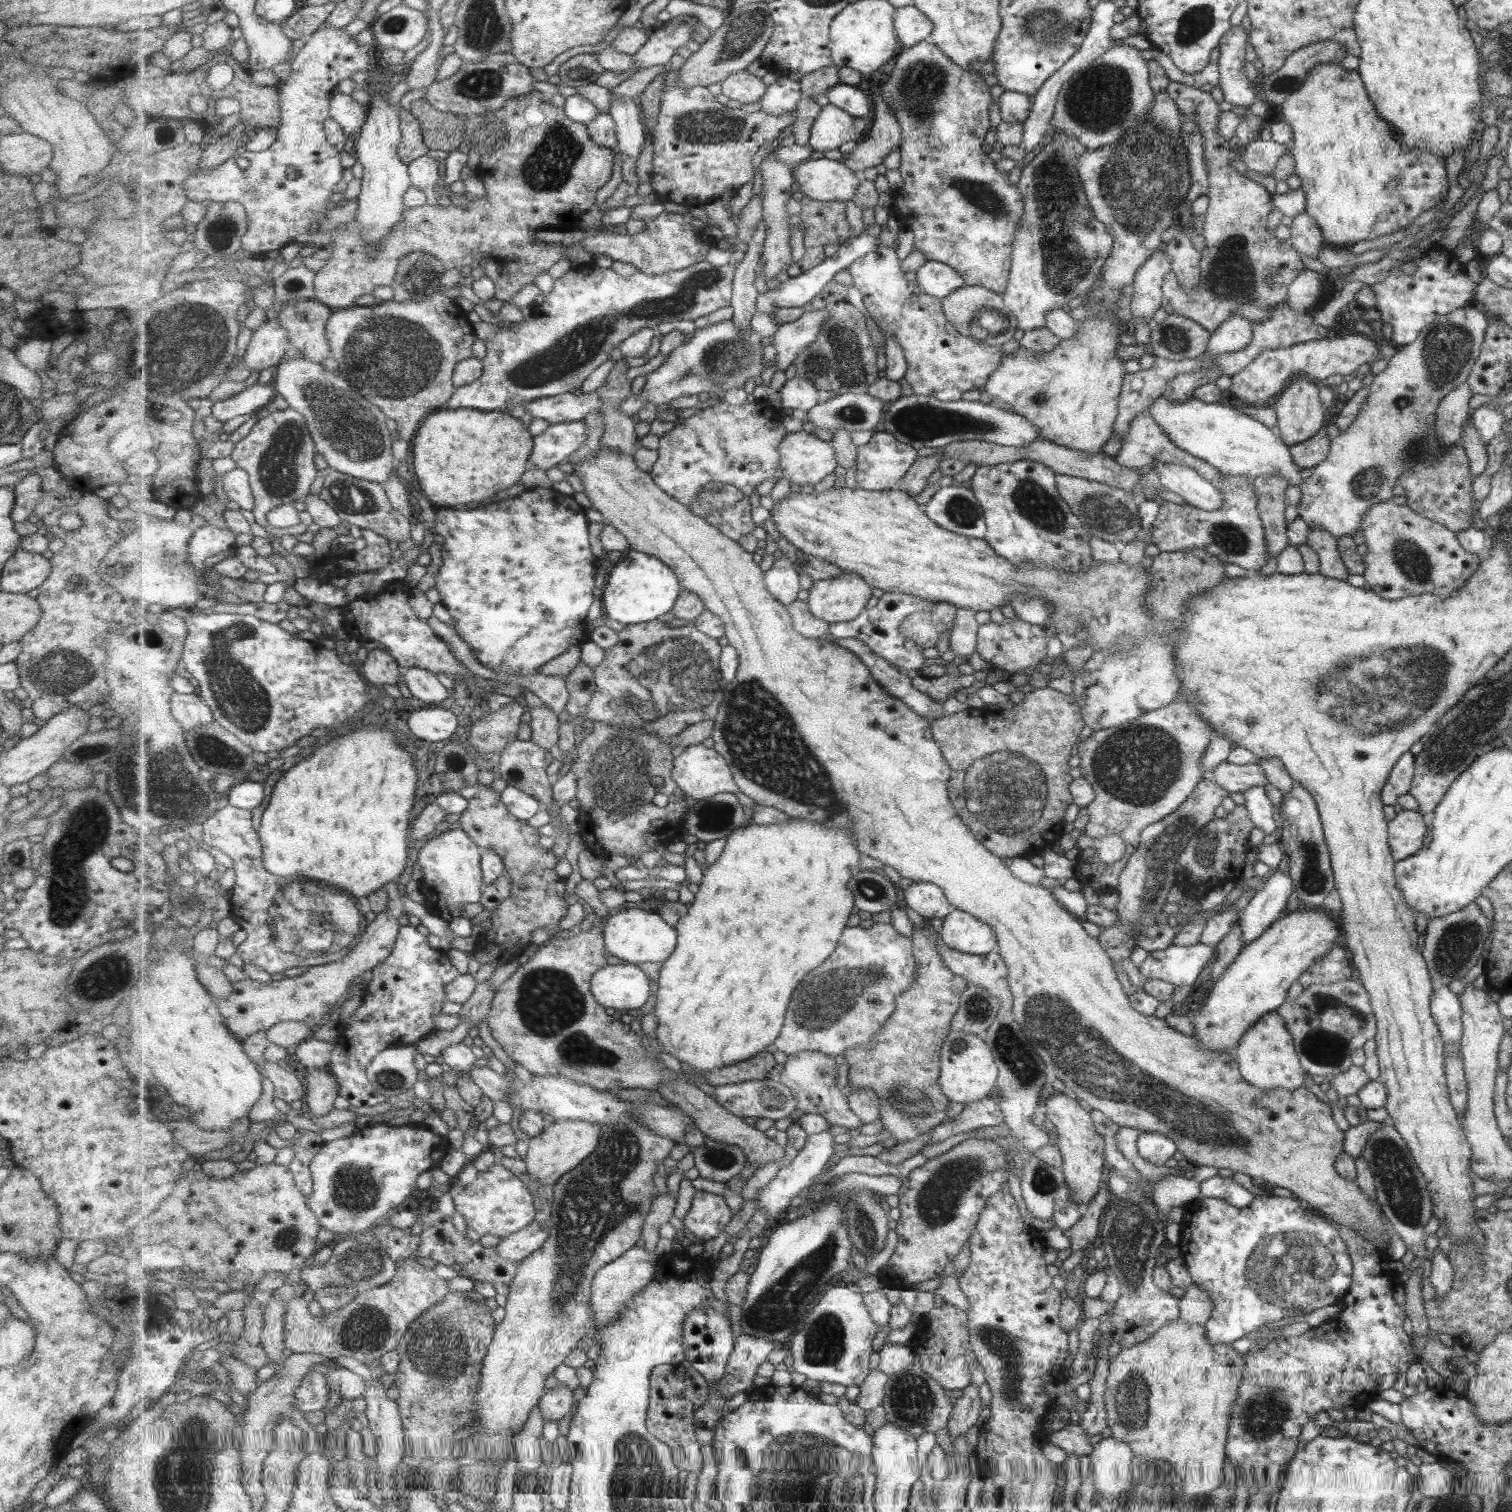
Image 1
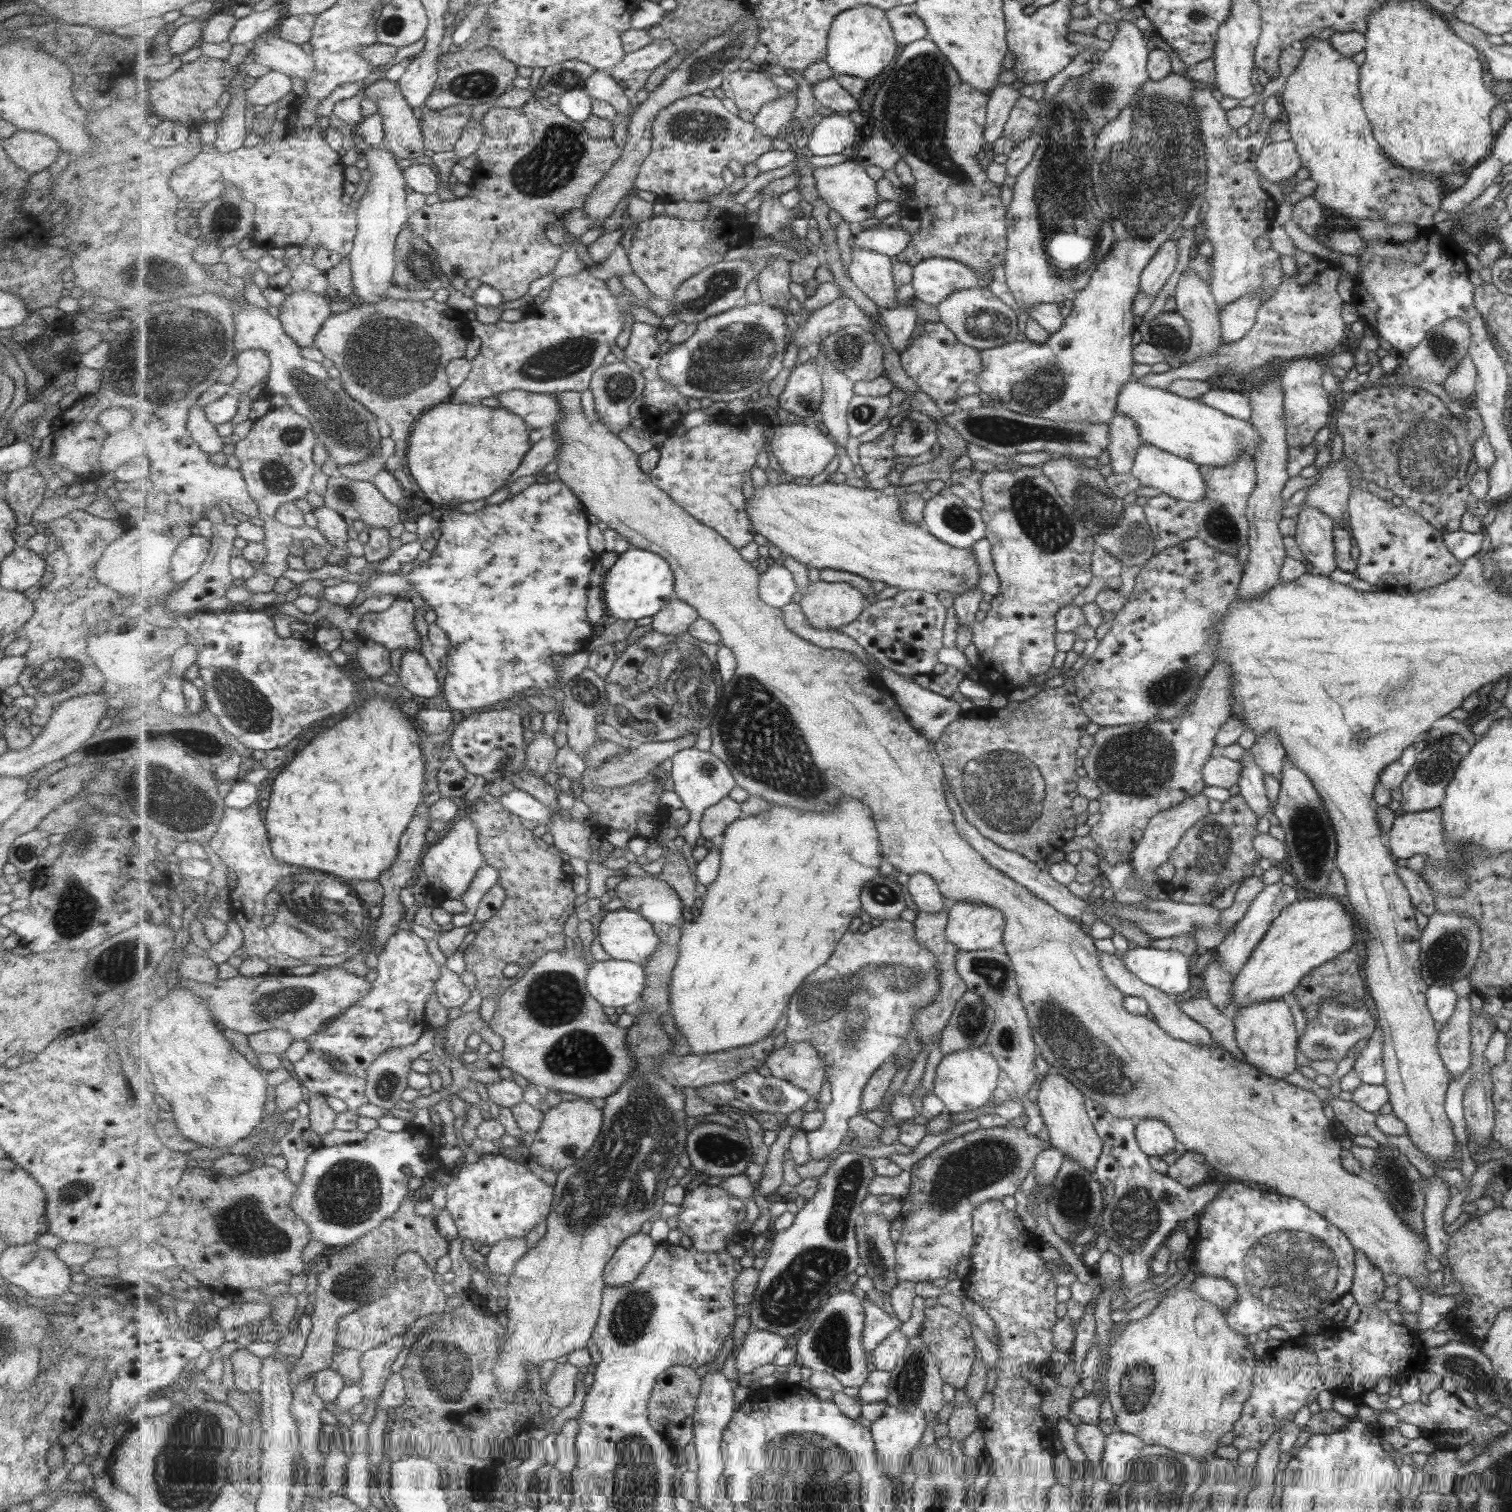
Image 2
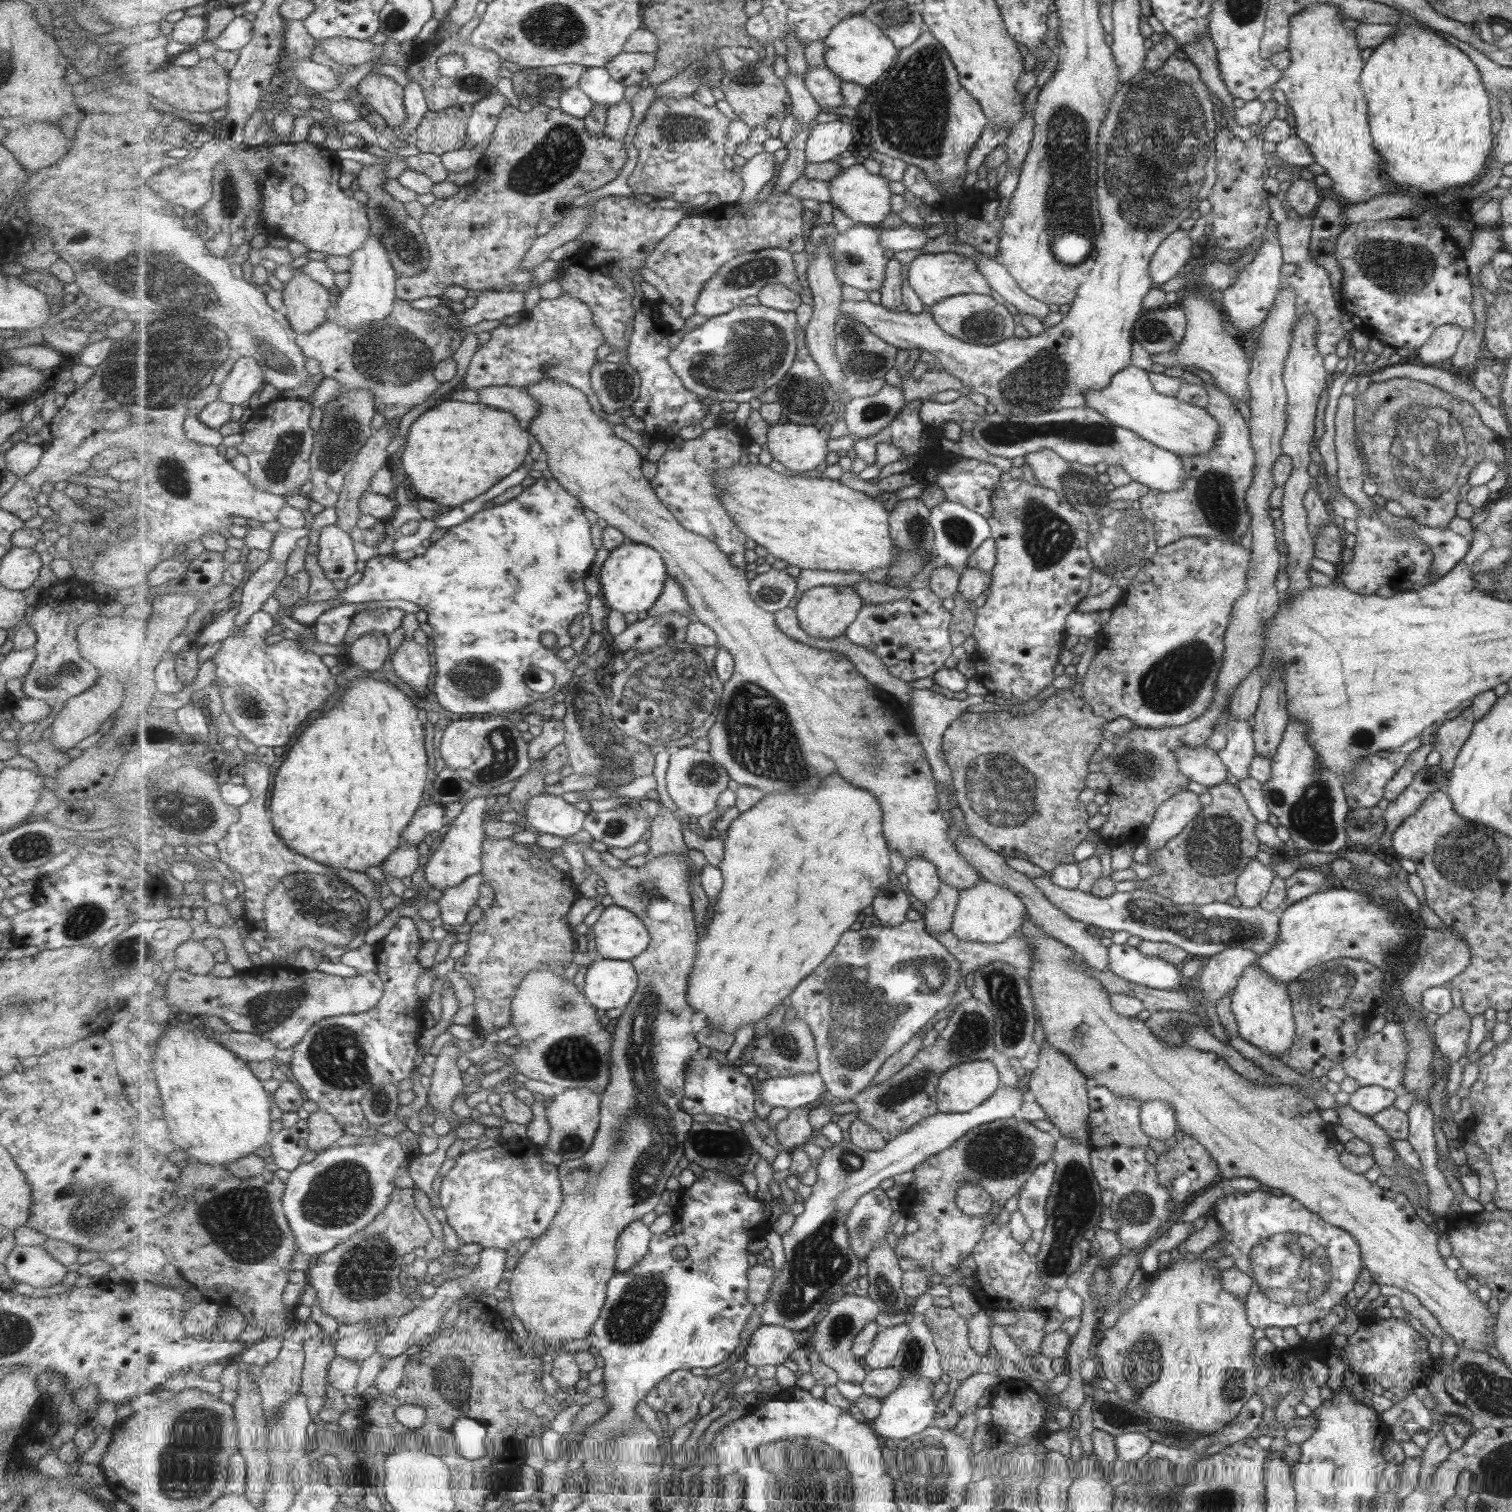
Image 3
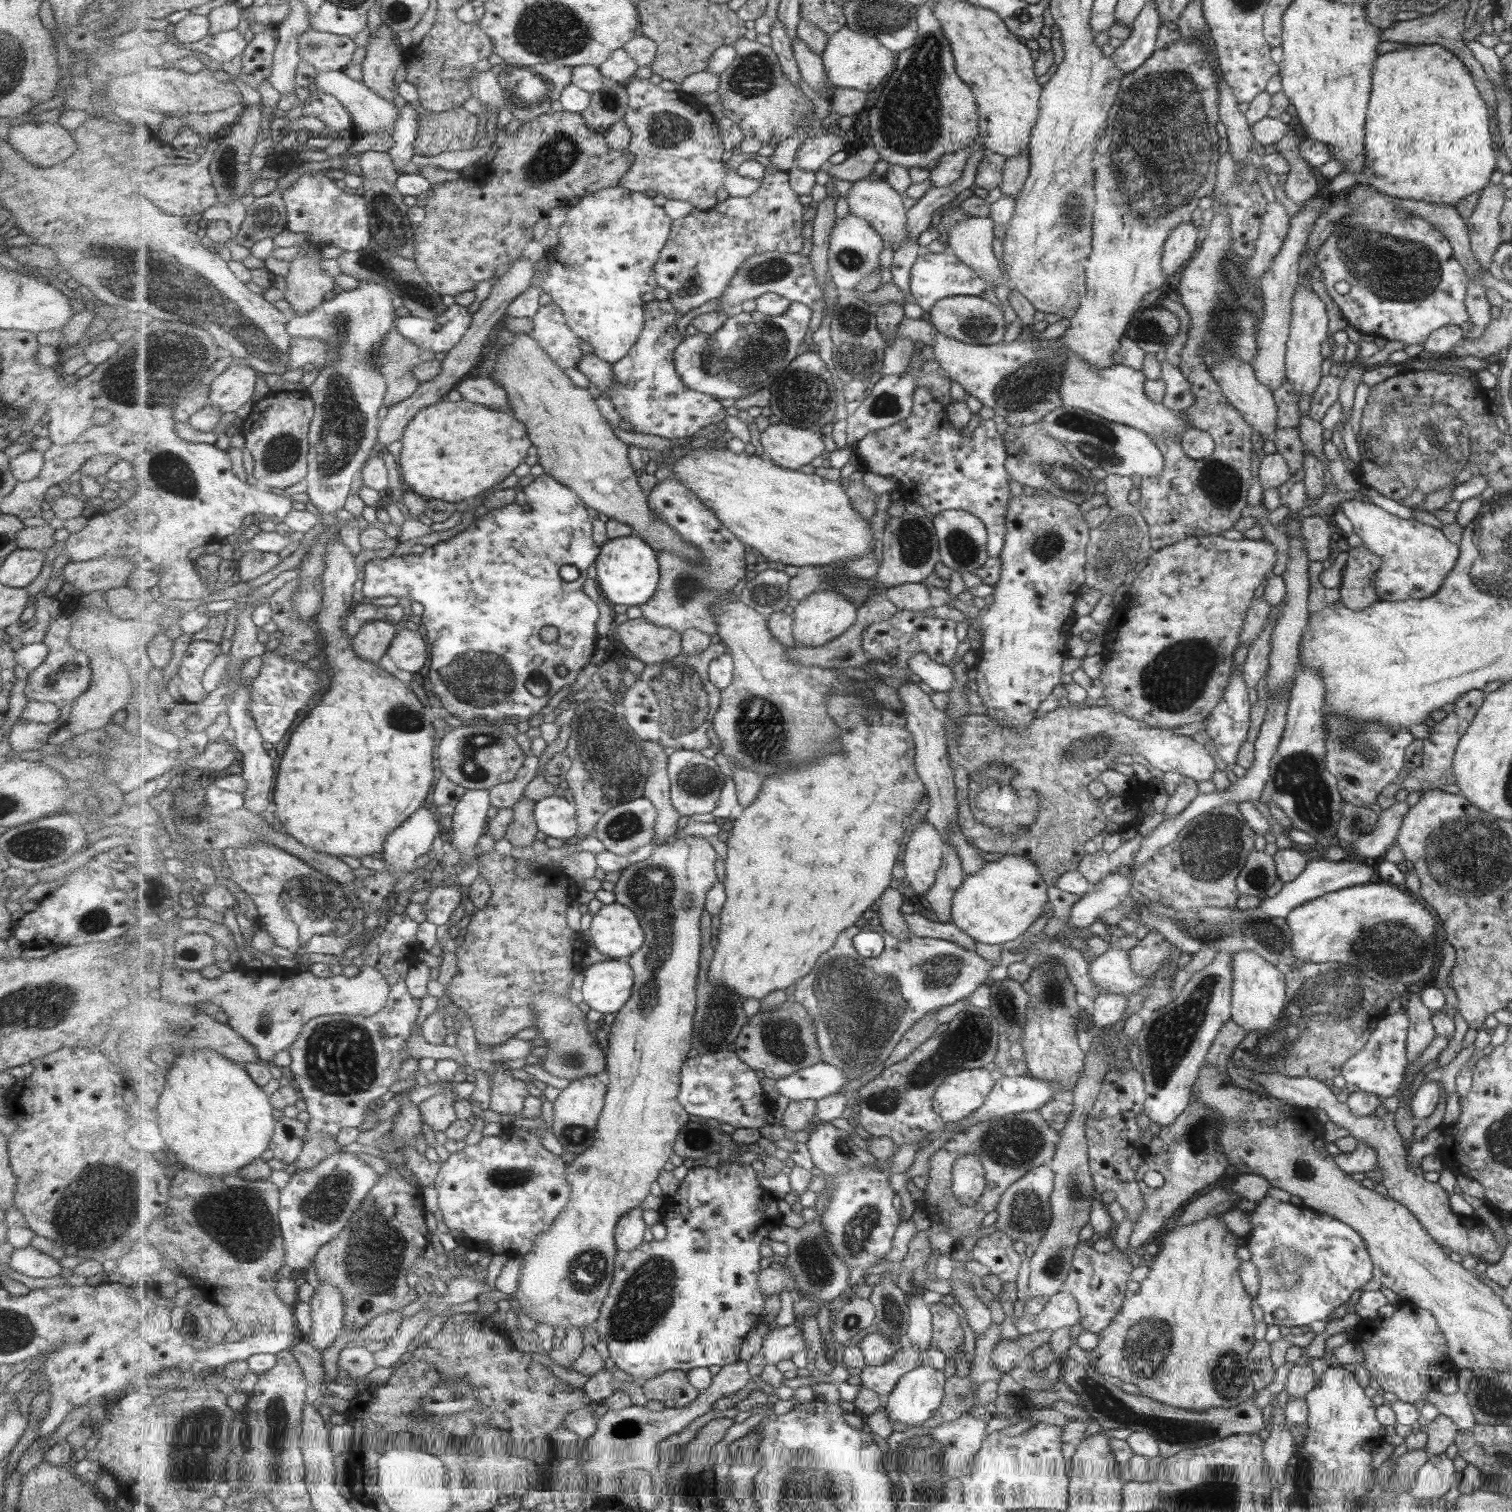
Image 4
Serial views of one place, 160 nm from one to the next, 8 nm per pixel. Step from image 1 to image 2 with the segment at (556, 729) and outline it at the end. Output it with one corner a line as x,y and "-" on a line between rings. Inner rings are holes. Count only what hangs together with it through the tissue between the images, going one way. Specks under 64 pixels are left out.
540,729
537,737
531,741
527,749
527,761
531,774
545,776
551,766
556,764
559,749
553,740
553,736

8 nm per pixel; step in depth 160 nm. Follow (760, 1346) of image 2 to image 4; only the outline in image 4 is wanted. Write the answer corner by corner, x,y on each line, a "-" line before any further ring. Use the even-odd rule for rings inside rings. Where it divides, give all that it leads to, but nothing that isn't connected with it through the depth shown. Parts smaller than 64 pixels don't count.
801,1324
776,1327
765,1335
761,1347
767,1364
779,1364
793,1360
794,1355
809,1351
808,1342

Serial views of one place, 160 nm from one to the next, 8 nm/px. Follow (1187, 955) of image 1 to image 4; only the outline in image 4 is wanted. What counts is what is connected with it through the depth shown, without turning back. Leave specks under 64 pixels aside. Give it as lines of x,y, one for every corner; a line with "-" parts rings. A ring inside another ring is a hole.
1112,946
1104,954
1089,961
1089,979
1097,985
1099,991
1108,994
1129,995
1140,990
1151,982
1151,978
1143,979
1131,973
1128,962
1128,952

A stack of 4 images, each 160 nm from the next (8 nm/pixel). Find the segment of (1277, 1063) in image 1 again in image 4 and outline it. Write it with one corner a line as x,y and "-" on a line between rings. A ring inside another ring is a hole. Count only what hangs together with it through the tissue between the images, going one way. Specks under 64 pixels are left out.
1251,950
1231,955
1230,1018
1246,1033
1273,1032
1284,1012
1287,991
1281,968
1265,962

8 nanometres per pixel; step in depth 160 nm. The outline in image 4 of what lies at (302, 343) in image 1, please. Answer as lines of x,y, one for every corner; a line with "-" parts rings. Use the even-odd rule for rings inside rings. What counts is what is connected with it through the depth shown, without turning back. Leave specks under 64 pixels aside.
311,251
292,260
289,274
285,277
285,299
291,304
291,313
308,313
321,306
328,292
335,288
335,278
322,267
321,253

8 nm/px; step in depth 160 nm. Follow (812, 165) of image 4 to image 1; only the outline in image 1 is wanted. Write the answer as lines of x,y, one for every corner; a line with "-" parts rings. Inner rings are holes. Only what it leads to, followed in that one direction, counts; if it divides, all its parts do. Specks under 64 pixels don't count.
834,104
822,107
816,119
810,146
817,152
837,150
847,141
858,141
858,133
855,130
855,118

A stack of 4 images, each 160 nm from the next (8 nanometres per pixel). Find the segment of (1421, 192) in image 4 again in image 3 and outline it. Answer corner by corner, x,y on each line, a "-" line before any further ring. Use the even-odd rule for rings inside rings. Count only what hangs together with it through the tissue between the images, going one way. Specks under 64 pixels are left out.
1397,22
1393,28
1394,34
1373,49
1360,76
1360,87
1369,107
1372,146
1383,161
1381,170
1403,190
1425,197
1473,183
1489,156
1491,144
1489,99
1481,86
1480,74
1463,52
1423,24
1412,26

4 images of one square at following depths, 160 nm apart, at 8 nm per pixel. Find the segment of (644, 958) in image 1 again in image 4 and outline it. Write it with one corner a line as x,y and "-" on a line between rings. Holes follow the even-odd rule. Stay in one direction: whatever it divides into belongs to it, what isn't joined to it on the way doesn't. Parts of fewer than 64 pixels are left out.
616,900
593,915
589,932
593,946
611,959
628,960
646,942
636,911

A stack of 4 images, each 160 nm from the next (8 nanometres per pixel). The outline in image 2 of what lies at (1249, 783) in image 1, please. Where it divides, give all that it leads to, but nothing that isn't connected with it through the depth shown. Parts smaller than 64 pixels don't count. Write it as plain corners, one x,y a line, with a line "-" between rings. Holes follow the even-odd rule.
1211,753
1200,774
1203,775
1204,786
1228,789
1240,780
1241,769
1243,766
1238,761

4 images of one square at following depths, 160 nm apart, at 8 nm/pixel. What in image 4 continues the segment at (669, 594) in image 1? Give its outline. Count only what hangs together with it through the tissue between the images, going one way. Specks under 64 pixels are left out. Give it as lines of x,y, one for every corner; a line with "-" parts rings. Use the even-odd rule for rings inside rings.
637,533
615,540
606,539
595,563
597,584
603,591
605,600
612,606
625,605
641,608
656,594
660,584
659,555
641,536
637,536

